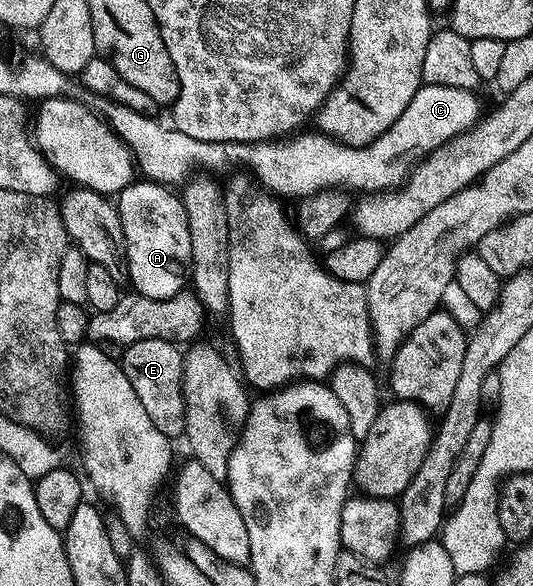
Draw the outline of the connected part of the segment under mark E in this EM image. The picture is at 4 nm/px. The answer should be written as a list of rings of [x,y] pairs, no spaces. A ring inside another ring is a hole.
[[[144,339],[125,346],[120,362],[124,375],[128,375],[128,383],[132,383],[132,391],[136,391],[144,411],[148,411],[148,419],[156,423],[156,431],[171,439],[181,438],[186,432],[186,408],[182,394],[183,356],[183,350],[175,342]]]

